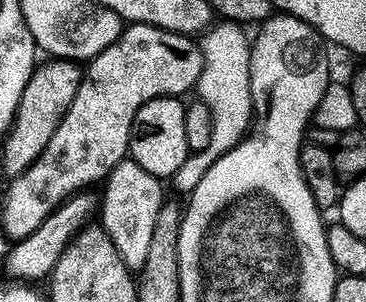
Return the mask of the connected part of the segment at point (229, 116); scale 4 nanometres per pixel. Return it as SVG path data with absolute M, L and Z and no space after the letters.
M220 21L203 32L199 40L204 64L195 90L200 91L199 102L210 105L210 117L214 117L214 134L210 137L210 145L206 152L208 163L218 161L218 157L222 157L234 145L238 145L254 119L250 89L252 48L249 36L244 36L244 31L245 28L241 24Z

